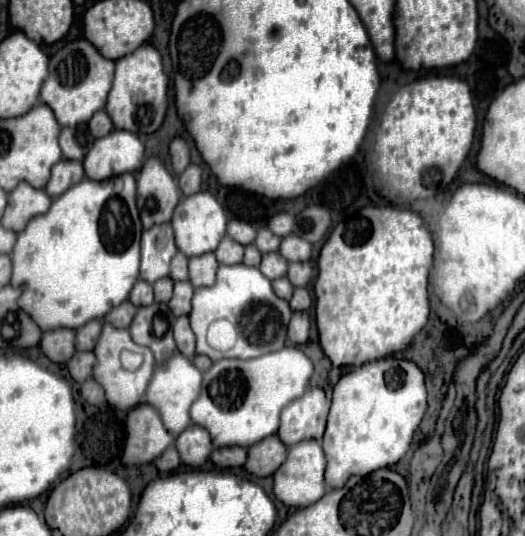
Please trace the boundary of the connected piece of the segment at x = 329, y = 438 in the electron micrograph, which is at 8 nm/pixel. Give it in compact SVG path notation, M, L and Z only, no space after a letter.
M383 358L343 374L333 388L333 402L323 436L327 456L325 482L331 488L343 488L353 474L367 476L379 468L397 464L407 454L425 410L425 376L409 360Z

